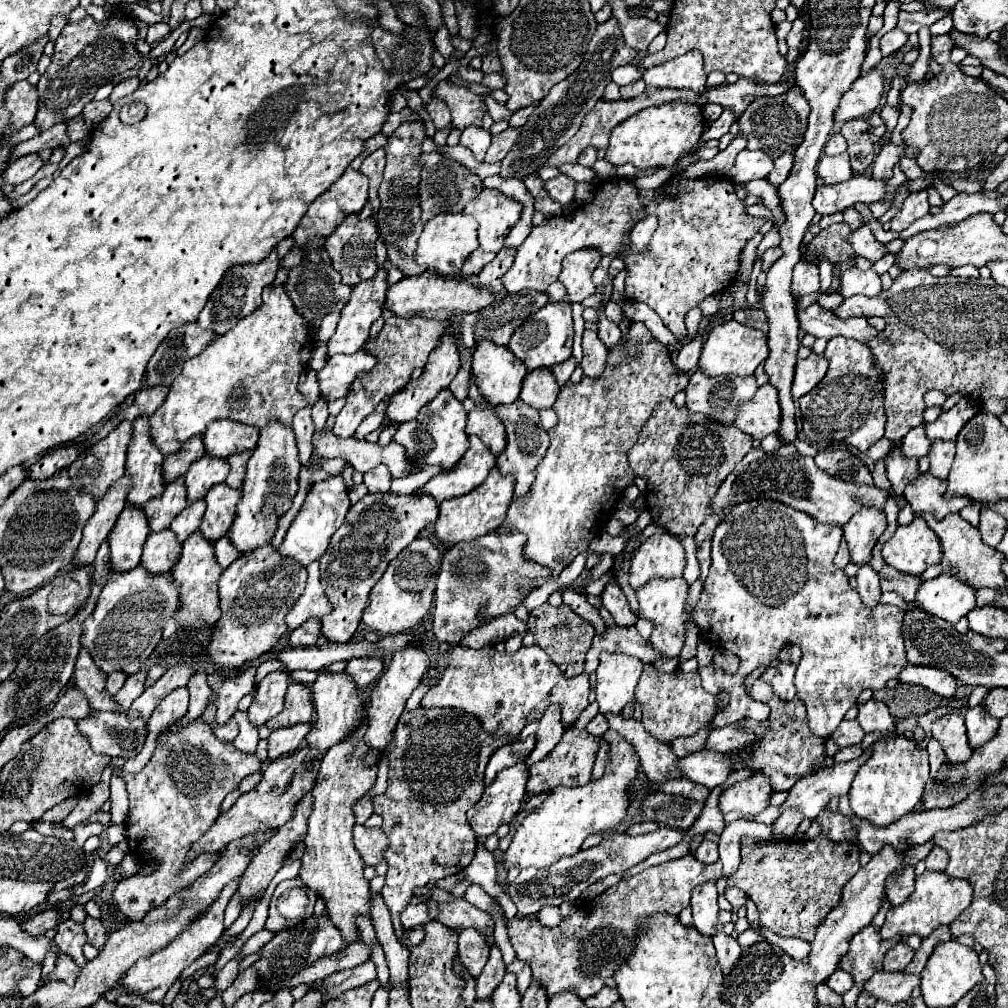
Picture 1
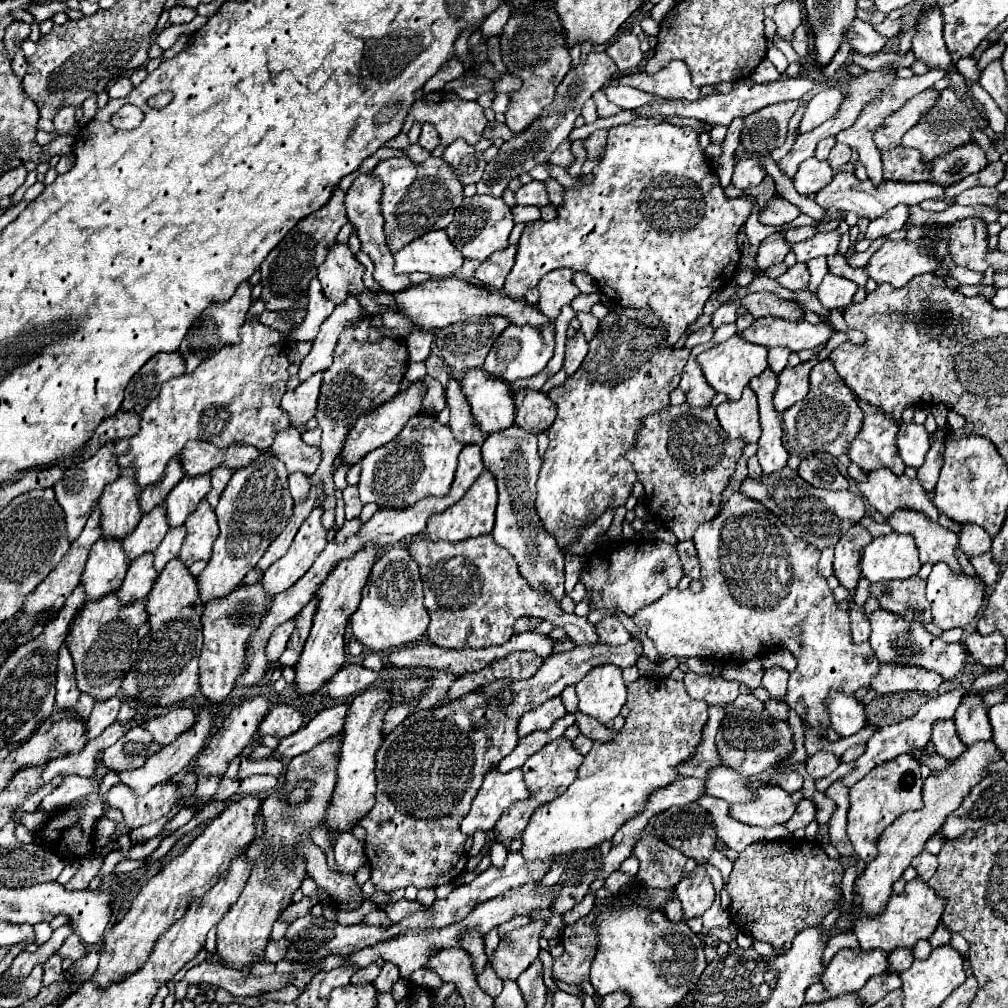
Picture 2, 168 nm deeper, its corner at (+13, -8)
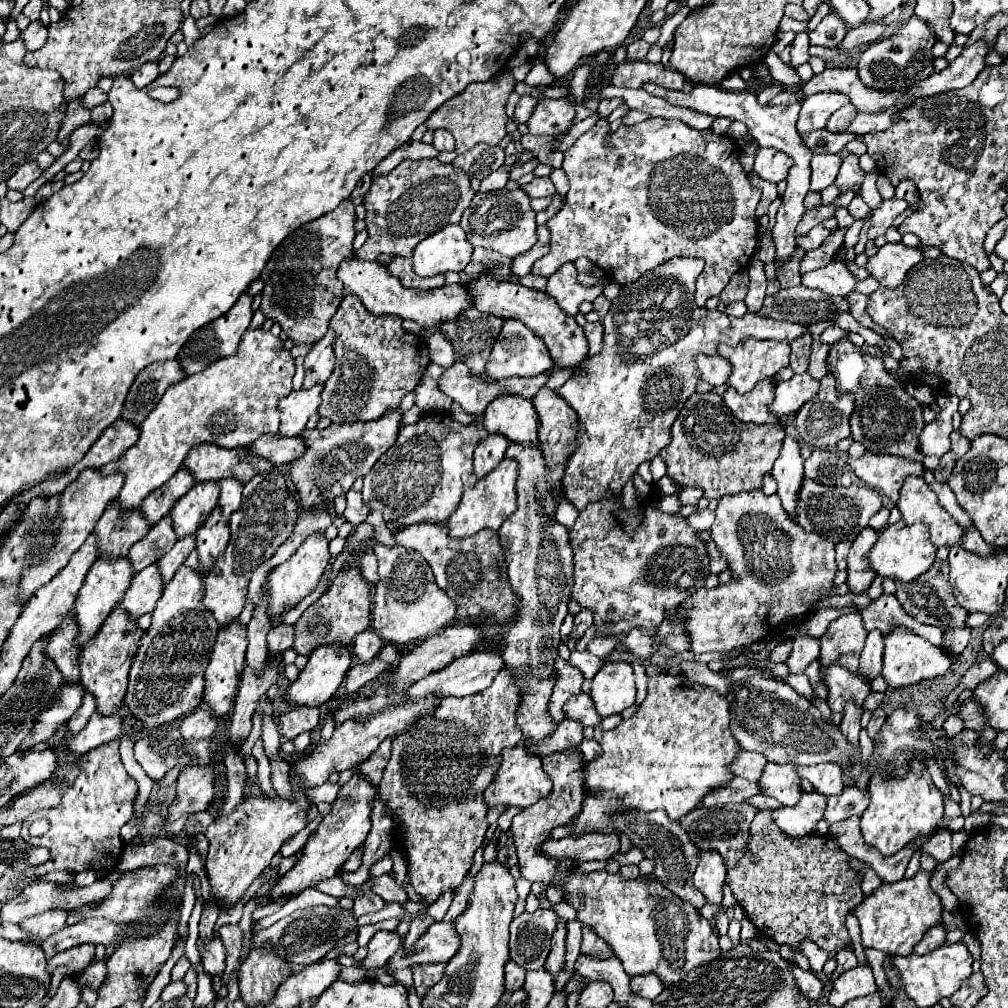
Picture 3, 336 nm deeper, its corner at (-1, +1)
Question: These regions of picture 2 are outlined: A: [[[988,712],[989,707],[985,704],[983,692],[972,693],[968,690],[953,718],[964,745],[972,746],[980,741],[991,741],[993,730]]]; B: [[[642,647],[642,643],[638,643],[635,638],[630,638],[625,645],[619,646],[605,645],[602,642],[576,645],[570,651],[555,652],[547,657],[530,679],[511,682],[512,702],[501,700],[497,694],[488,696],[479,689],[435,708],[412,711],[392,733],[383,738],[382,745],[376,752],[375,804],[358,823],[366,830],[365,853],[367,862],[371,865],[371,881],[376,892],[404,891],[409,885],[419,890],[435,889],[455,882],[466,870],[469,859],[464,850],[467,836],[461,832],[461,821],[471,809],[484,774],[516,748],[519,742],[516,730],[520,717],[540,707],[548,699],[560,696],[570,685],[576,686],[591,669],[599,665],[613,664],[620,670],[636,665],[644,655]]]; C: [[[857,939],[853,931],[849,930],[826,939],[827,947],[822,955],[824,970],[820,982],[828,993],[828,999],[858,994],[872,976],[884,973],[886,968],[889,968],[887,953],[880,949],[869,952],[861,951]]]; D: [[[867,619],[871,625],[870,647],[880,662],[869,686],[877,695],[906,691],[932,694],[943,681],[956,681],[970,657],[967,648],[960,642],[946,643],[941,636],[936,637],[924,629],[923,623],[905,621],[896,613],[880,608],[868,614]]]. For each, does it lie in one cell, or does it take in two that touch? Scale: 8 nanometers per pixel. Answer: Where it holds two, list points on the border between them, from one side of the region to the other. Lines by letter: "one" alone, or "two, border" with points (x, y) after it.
A: one
B: one
C: two, border (858, 948), (844, 947), (840, 949), (832, 957), (825, 969)
D: two, border (880, 664), (917, 665), (937, 672), (944, 680)

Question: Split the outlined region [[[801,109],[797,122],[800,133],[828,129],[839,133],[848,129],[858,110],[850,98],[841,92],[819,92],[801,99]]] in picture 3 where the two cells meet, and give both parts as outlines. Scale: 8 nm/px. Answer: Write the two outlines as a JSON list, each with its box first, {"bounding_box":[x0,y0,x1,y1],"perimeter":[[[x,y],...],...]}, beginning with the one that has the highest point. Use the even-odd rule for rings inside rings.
[{"bounding_box":[797,92,851,133],"perimeter":[[[819,92],[801,99],[801,109],[797,122],[800,133],[826,129],[830,116],[842,106],[851,104],[850,98],[841,92]]]},{"bounding_box":[826,103,859,133],"perimeter":[[[851,103],[847,106],[842,106],[833,116],[830,116],[826,129],[833,133],[845,131],[857,114],[859,113],[857,108],[854,107],[854,104]]]}]

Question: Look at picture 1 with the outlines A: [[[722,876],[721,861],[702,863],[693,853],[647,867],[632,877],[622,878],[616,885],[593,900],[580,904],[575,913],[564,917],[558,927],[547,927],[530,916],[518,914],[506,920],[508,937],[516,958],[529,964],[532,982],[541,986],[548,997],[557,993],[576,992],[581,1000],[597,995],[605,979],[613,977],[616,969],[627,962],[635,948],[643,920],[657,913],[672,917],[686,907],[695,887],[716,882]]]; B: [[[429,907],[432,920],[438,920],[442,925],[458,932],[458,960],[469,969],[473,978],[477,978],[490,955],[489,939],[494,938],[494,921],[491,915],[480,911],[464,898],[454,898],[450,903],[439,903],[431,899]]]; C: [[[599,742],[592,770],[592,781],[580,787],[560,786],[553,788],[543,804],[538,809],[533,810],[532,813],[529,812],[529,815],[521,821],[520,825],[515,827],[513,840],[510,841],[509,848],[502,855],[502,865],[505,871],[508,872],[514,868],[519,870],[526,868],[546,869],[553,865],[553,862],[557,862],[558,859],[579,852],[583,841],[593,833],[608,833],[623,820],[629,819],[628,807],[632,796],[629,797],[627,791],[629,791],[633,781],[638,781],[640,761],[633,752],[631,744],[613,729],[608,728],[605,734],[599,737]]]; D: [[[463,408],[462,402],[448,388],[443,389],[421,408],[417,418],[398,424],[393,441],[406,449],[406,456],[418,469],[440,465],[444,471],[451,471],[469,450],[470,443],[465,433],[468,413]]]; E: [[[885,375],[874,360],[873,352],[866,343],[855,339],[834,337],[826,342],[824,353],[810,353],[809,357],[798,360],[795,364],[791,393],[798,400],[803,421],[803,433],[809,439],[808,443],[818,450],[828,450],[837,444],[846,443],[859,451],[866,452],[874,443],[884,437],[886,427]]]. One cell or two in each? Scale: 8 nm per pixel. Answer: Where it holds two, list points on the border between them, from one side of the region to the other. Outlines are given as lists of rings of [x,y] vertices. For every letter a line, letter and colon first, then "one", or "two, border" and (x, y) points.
A: one
B: two, border (458, 932), (464, 928), (471, 927), (488, 939)
C: two, border (602, 736), (609, 745), (609, 759), (601, 776), (592, 780)
D: one
E: two, border (822, 354), (828, 363), (826, 372), (821, 380), (798, 400)

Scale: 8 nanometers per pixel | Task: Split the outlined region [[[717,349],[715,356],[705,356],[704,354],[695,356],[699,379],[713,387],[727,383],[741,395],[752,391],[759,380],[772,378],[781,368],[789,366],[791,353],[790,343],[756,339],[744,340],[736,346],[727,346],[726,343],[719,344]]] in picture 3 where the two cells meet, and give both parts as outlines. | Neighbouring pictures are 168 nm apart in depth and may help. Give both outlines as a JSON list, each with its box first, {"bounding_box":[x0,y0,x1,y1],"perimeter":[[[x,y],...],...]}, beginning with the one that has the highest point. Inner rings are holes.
[{"bounding_box":[717,339,791,395],"perimeter":[[[756,339],[744,340],[736,346],[727,346],[726,343],[719,344],[717,349],[717,355],[722,356],[731,365],[731,374],[728,377],[727,384],[741,395],[752,391],[759,380],[772,378],[781,368],[789,366],[791,353],[790,343]]]},{"bounding_box":[695,354,731,387],"perimeter":[[[697,354],[695,363],[699,372],[699,379],[704,380],[710,386],[717,387],[727,383],[731,374],[731,365],[722,356]]]}]

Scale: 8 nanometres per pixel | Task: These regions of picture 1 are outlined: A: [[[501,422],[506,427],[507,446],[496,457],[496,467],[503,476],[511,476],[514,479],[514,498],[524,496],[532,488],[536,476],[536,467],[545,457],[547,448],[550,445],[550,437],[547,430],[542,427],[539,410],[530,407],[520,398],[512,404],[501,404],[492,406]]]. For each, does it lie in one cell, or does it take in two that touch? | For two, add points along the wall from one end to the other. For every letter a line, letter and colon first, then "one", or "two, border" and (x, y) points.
A: one

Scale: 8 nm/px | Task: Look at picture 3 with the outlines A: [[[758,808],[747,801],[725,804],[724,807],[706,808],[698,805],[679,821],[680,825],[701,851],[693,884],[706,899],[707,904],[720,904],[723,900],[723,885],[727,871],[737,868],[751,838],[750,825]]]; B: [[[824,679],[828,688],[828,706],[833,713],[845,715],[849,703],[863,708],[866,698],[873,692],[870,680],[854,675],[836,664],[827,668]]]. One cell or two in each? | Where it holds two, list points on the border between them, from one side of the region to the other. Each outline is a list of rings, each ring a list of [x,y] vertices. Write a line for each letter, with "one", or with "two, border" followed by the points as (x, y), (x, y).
A: two, border (701, 851), (714, 850), (723, 860), (727, 870)
B: one

